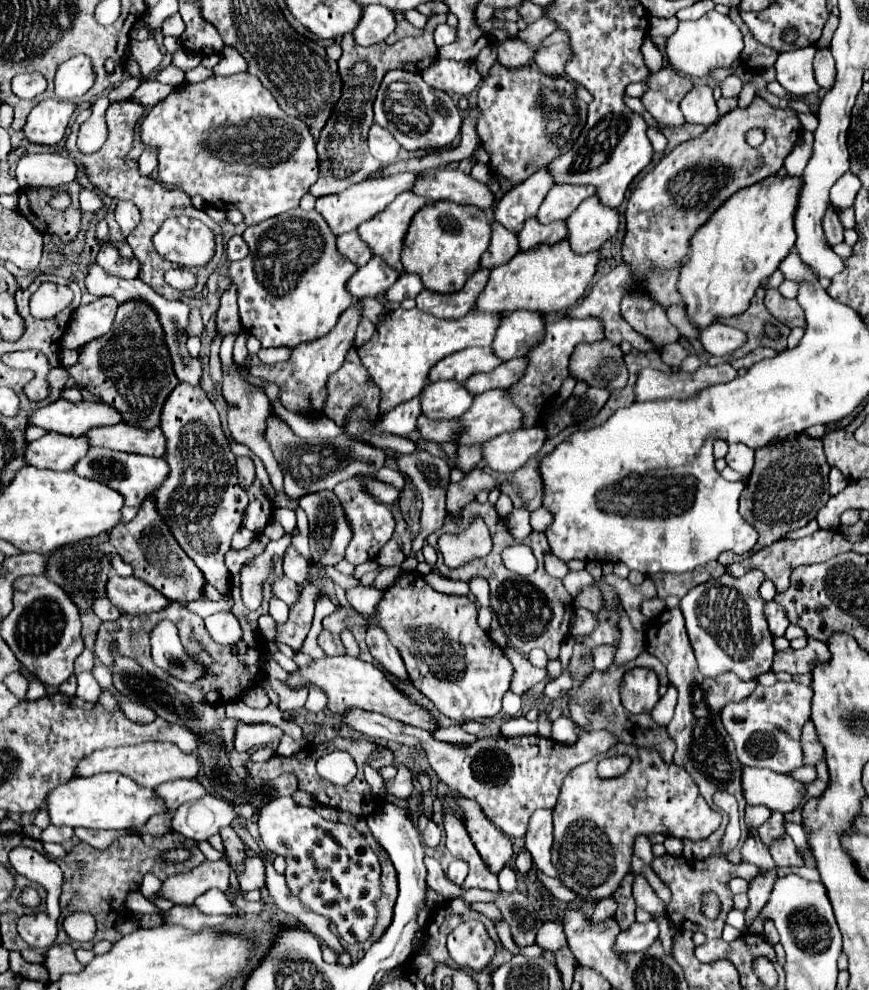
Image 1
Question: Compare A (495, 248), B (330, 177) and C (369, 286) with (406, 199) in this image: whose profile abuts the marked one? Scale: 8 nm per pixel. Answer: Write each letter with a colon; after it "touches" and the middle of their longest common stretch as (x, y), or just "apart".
A: apart
B: apart
C: touches (386, 264)

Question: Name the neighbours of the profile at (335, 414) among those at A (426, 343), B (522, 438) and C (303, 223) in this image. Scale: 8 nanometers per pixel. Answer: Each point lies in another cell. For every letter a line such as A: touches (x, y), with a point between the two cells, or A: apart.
A: touches (367, 381)
B: apart
C: apart

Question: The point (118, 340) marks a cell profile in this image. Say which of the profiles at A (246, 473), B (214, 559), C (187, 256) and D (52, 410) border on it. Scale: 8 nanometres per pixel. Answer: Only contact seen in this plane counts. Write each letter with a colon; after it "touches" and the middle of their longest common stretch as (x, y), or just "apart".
A: apart
B: touches (164, 403)
C: apart
D: touches (113, 408)

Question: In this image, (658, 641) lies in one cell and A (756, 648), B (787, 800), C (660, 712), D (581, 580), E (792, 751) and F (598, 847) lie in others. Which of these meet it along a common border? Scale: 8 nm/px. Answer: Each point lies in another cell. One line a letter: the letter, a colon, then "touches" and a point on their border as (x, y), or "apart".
A: touches (687, 631)
B: touches (741, 783)
C: touches (675, 703)
D: apart
E: touches (725, 728)
F: touches (695, 783)

